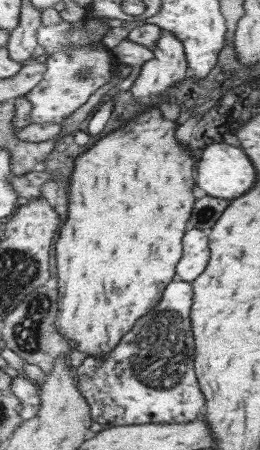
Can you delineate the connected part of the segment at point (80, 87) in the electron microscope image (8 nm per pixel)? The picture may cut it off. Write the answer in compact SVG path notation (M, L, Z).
M85 17L77 22L61 20L57 26L37 28L35 41L48 56L41 81L23 95L31 103L29 124L61 123L81 104L85 104L91 93L113 79L110 70L113 56L105 46L92 46L93 43L101 42L102 37L87 32Z

